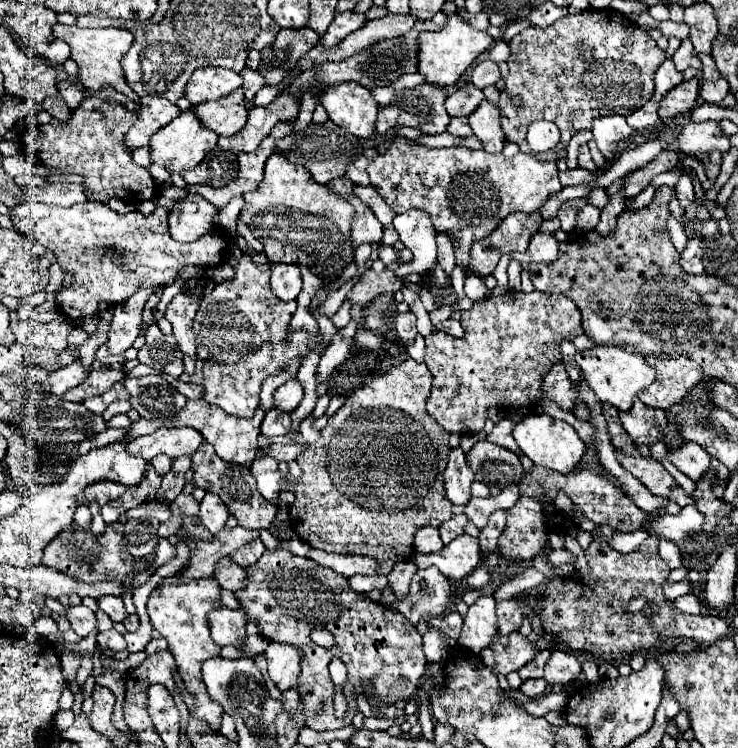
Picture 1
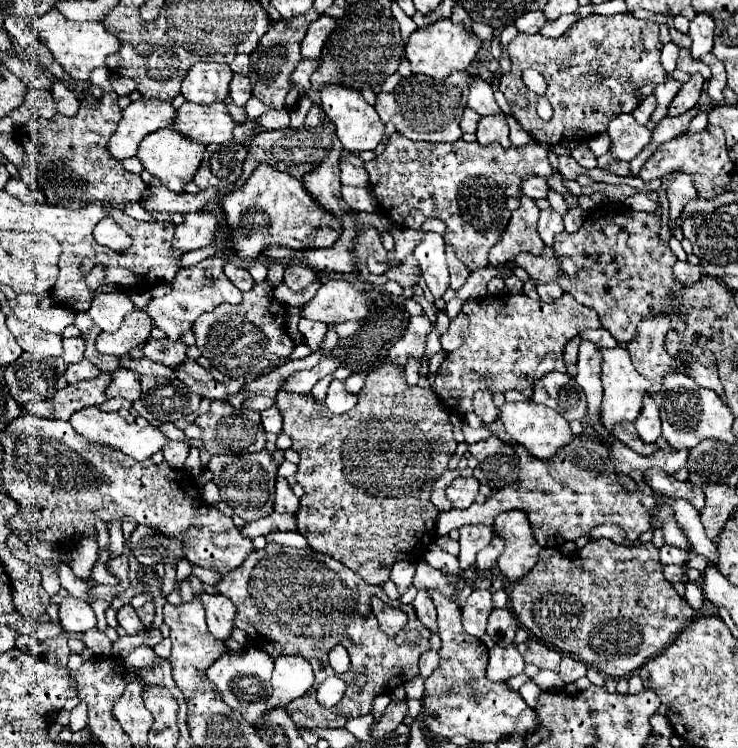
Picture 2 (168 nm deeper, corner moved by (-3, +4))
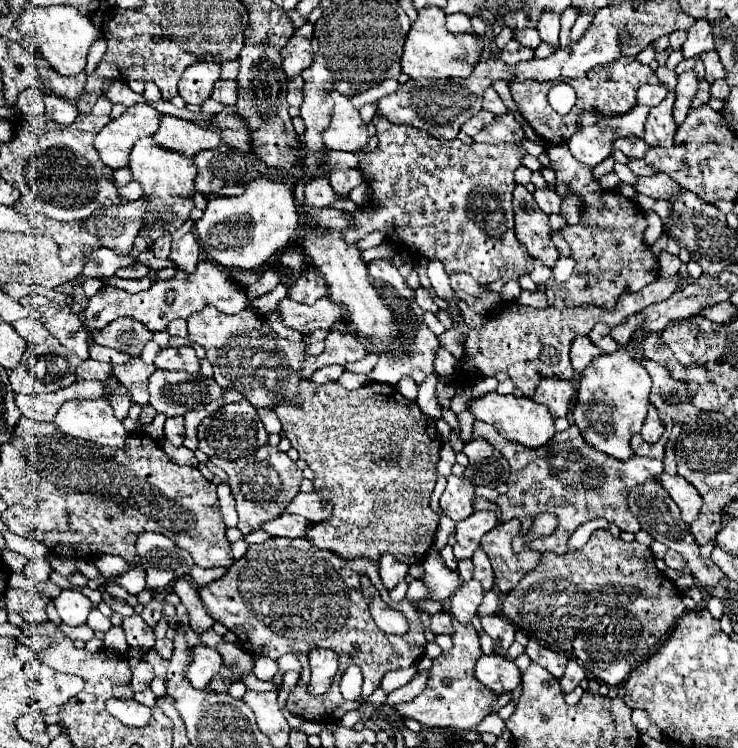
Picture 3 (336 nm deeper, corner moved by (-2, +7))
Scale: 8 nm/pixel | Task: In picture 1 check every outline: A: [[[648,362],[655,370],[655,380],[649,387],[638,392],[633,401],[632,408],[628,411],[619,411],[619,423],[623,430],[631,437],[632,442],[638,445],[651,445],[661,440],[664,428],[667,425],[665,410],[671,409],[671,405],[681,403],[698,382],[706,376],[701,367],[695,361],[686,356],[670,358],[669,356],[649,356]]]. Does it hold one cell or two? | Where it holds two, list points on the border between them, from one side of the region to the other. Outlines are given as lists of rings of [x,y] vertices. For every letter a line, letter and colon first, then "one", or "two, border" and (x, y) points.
A: two, border (637, 398), (639, 397), (650, 407), (664, 410)

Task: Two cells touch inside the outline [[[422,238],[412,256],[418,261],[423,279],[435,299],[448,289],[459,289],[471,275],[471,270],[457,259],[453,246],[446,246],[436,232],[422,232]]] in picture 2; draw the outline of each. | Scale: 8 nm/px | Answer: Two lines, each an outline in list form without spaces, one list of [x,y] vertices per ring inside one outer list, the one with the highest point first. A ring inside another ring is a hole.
[[[422,232],[422,238],[412,256],[418,261],[423,279],[435,299],[441,298],[450,289],[450,273],[446,261],[446,243],[436,232]]]
[[[446,246],[446,261],[450,273],[450,289],[459,289],[471,275],[471,270],[457,259],[453,246]]]

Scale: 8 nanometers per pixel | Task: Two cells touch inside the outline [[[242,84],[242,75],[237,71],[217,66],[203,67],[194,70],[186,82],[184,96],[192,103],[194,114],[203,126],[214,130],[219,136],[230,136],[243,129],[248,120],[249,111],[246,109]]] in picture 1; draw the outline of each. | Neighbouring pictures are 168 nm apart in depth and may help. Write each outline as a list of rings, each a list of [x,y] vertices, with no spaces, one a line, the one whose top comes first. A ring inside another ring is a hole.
[[[203,67],[194,70],[189,81],[186,82],[184,96],[192,106],[205,101],[218,100],[243,84],[240,73],[225,67]]]
[[[242,86],[218,100],[205,101],[192,108],[199,122],[219,136],[238,133],[246,125],[249,115]]]

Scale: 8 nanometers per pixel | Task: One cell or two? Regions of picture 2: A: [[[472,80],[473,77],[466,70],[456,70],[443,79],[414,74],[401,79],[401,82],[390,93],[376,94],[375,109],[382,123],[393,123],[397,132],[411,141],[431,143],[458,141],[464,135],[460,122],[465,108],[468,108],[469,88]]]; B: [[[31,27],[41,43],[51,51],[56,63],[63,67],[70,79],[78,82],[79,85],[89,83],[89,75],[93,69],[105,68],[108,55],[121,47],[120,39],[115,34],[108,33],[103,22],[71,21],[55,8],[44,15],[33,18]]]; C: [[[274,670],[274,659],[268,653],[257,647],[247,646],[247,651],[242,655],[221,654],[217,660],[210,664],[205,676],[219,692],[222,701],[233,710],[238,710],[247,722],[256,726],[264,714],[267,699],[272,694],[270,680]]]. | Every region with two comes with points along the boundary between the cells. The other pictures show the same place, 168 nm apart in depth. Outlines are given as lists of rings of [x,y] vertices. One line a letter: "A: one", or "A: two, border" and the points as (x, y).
A: one
B: one
C: one

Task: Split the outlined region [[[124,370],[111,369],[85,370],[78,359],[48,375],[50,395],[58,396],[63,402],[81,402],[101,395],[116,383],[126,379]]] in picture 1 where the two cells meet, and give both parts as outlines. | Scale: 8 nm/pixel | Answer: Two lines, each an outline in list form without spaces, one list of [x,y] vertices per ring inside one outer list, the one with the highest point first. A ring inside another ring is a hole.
[[[78,359],[73,363],[62,367],[59,371],[54,371],[48,375],[50,385],[50,395],[64,395],[66,391],[81,385],[88,376],[88,371],[82,366],[82,362]]]
[[[109,367],[99,371],[95,369],[89,370],[88,376],[81,385],[66,391],[59,399],[63,400],[63,402],[78,403],[94,398],[94,396],[101,395],[101,393],[109,390],[116,383],[123,382],[126,379],[126,373],[124,370],[119,371]]]

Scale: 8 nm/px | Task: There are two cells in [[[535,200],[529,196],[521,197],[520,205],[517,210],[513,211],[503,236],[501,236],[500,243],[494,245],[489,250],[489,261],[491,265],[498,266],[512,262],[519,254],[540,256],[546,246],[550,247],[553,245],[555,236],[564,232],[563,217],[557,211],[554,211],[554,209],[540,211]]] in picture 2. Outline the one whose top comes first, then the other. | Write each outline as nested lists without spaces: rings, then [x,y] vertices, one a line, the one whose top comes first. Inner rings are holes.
[[[522,196],[517,210],[501,236],[501,241],[489,250],[489,261],[493,266],[512,262],[519,254],[540,256],[545,250],[545,242],[538,235],[540,209],[536,199]]]
[[[554,209],[540,211],[537,229],[545,246],[552,246],[555,236],[564,232],[563,224],[563,217]]]

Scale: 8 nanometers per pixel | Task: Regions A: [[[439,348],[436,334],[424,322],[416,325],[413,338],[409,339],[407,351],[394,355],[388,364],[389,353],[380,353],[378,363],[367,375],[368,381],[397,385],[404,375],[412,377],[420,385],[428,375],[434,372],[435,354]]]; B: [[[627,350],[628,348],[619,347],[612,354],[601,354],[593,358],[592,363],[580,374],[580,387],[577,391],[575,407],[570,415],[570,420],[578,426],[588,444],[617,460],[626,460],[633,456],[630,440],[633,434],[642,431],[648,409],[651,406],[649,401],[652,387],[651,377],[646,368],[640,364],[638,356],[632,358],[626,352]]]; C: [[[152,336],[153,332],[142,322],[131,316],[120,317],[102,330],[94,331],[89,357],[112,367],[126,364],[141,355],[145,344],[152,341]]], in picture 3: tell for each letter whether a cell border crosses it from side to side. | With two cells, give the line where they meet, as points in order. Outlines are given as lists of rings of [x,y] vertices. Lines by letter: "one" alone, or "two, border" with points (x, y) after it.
A: one
B: one
C: two, border (94, 343), (113, 347), (135, 356)

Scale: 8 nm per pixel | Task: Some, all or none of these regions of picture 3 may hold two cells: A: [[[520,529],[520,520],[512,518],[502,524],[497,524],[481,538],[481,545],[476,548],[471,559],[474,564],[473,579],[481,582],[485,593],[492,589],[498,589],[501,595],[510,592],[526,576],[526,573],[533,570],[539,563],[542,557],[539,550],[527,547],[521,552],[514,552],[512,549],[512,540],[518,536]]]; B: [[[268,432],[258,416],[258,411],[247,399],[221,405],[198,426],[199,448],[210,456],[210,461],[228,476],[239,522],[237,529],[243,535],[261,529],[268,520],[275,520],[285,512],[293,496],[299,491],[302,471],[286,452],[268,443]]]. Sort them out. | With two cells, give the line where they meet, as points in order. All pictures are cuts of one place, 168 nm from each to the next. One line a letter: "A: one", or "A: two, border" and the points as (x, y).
A: two, border (481, 544), (493, 571), (495, 588)
B: two, border (267, 443), (263, 443), (252, 453), (235, 459), (217, 456), (210, 457)

